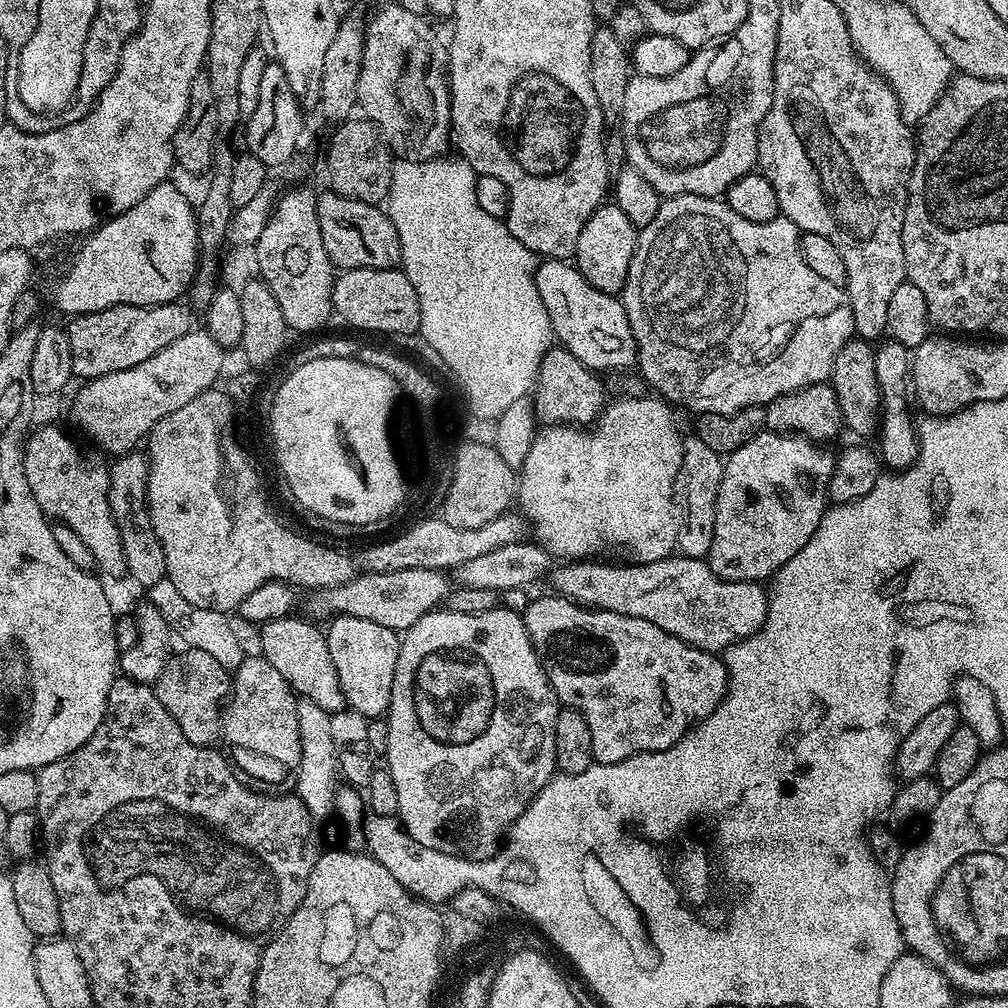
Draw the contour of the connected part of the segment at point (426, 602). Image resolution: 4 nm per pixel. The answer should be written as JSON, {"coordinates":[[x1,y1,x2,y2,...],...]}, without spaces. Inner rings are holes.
{"coordinates":[[394,570,393,572,364,572,337,588,325,588,319,593,324,612,367,618,386,626,391,632,403,634,413,628,427,612,435,612,448,599,450,580,441,570]]}

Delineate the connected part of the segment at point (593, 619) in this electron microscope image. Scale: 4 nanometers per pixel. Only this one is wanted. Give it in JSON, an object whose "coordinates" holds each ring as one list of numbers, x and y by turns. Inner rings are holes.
{"coordinates":[[555,594,540,596,537,600,530,601,528,609,523,609,522,615,526,626,526,634,532,645,536,647,536,655,542,658,544,673,554,690,557,701,563,707,578,709,582,714,582,718,586,718,586,726,590,726,592,759,597,764,622,762,626,758,636,756,639,752,657,752,674,746,674,742,681,740,692,725,705,720,720,704,720,701,724,699,724,691,728,688,728,672,724,669,723,659,715,652,703,652,686,642,682,642,682,638,674,638,670,634,666,634,666,630,654,626,654,622,646,622,642,618,634,618,626,614,604,612,600,608,585,608,574,600,565,600,563,596]]}

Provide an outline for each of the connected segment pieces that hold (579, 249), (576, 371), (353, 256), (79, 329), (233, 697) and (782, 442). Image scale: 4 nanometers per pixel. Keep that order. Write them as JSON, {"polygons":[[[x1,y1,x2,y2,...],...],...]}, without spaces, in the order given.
{"polygons":[[[616,203,601,204,586,226,582,226,582,234,578,234,574,263,586,282,611,296,623,293,630,270,630,258,636,249,637,235,638,229,632,225,630,218,626,218,626,214,622,214,622,210,618,210]],[[553,346,542,358,534,385,535,414,545,425,588,426,604,410,604,384,593,369,578,362,563,346]],[[331,190,316,197,324,249,337,269,394,268,400,262,398,230,383,207,351,200]],[[177,302,149,308,119,304,113,308,75,317,69,323,72,325,67,325,66,328,70,338,73,377,81,376,79,379,87,382,102,374,110,374,114,370,126,370,130,366,138,366,138,362,146,362,146,358,170,346,170,342,193,331,193,309,187,303,185,304]],[[249,655,234,670,230,699,222,709,222,740,223,743,226,742,230,747,237,748,238,751,248,755,244,764,258,779,265,780,268,784,276,784,284,768,292,774,300,767,302,742,296,713,298,697,286,682,286,678,282,678,282,674,278,674,278,670,274,670,274,666,270,666,270,662,266,662,263,655,255,655]],[[765,430,750,438,746,446,738,446,738,450,727,453,722,482,718,486,714,542,710,542,706,557,715,576,730,582,767,581,783,564,790,562,806,542,810,542,826,511,828,483,836,461,836,456,824,448,827,447,806,436]]]}

